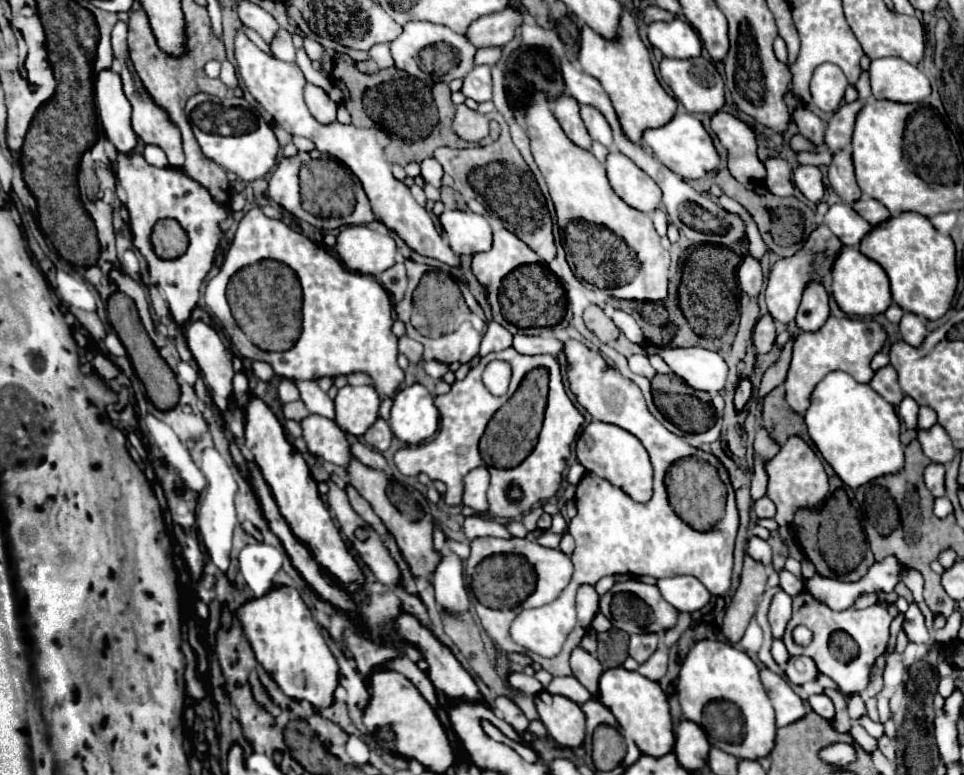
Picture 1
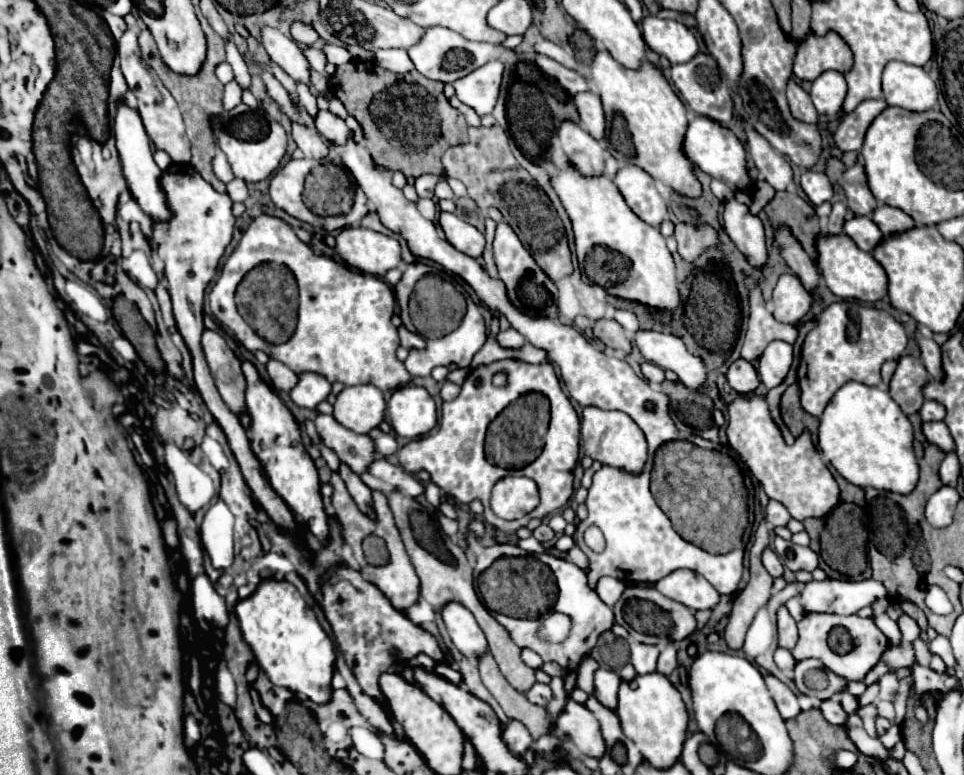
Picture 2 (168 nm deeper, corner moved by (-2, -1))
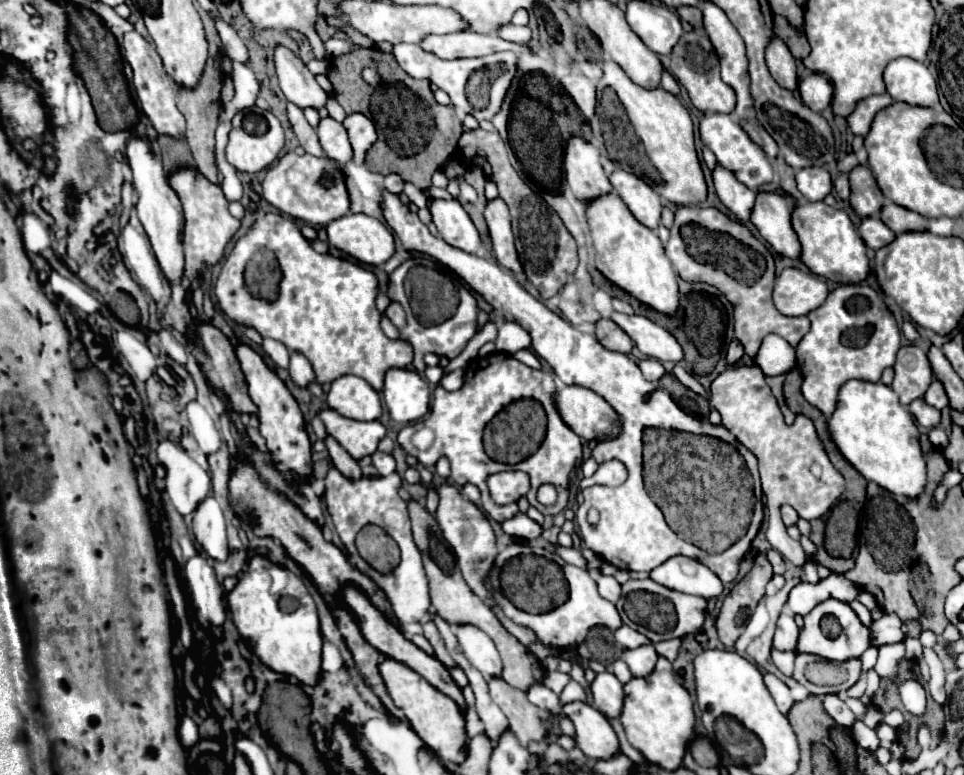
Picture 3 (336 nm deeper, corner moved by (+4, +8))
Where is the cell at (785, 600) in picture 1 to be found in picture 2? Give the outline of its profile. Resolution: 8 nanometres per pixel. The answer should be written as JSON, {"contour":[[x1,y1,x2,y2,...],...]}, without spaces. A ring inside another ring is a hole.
{"contour":[[780,607,776,615,778,615,778,639,780,639,780,647,792,649,792,645,796,645,796,637,798,637,796,621,792,619,792,615,788,613,786,607]]}

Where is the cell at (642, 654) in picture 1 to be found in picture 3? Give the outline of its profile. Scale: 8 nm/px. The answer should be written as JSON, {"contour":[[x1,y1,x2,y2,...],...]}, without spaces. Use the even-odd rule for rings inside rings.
{"contour":[[648,644,648,646,640,646,636,650,622,652,622,660,628,664,634,678,646,678,654,670,658,654,656,654,654,646]]}

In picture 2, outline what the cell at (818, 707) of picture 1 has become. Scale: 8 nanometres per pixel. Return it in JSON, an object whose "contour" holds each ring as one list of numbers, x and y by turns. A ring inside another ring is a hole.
{"contour":[[826,699,826,701,822,701,820,703,820,711,822,711,824,719,830,721,830,723,834,723,834,725,844,725,846,723,848,715,842,709,842,705,840,705,838,699]]}

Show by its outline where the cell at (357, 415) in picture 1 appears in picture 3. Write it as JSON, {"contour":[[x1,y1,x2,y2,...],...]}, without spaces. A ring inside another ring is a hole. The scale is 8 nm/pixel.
{"contour":[[340,376,332,382,328,406,352,420,378,420,382,414,382,404,378,392,358,376]]}

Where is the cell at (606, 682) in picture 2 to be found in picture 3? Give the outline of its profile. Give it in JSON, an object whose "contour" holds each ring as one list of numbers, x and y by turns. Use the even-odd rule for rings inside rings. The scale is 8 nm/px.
{"contour":[[612,672,596,674,590,690,594,694,594,708,598,712,602,712,606,718,620,718,624,704,624,684]]}

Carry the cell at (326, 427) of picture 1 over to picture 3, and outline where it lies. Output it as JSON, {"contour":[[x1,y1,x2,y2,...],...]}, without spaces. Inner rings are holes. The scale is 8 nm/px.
{"contour":[[330,408,320,412,320,418,326,424,326,432,334,436,354,460,374,454,378,442,386,436,386,428,378,420,358,422,358,420,344,418]]}

